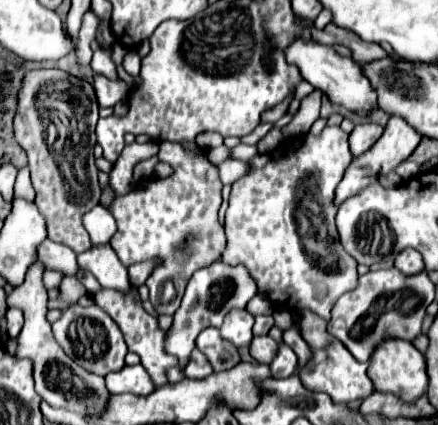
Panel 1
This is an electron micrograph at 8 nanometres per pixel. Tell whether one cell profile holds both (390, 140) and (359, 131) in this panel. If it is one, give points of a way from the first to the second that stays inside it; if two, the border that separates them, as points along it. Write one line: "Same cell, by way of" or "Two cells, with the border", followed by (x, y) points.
Two cells, with the border (353, 157), (366, 153), (366, 150), (370, 150), (384, 133), (385, 127)

